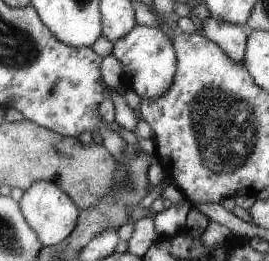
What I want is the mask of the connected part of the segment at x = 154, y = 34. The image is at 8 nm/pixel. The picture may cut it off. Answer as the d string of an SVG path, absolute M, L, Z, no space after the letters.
M136 24L126 35L113 42L111 54L120 61L127 86L144 99L156 99L164 95L175 75L175 49L165 31L160 28Z

